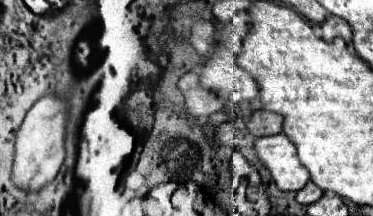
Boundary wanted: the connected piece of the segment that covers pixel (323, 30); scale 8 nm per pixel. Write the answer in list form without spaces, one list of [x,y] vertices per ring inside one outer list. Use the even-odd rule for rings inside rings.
[[[330,16],[322,26],[320,26],[320,36],[326,40],[326,42],[332,42],[334,38],[344,38],[346,44],[350,46],[352,44],[352,30],[350,30],[350,24],[342,18],[336,18],[336,16]]]

